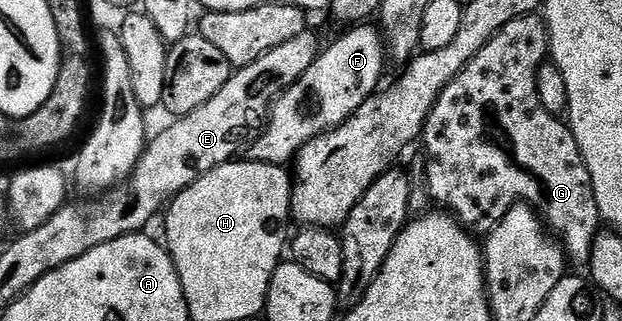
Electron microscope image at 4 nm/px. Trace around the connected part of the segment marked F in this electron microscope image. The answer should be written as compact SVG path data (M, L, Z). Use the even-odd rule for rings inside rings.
M358 23L345 31L338 41L326 44L301 79L273 102L261 138L247 150L248 160L288 166L311 139L339 127L348 117L354 117L359 107L378 92L380 85L377 84L385 73L385 61L385 42L380 28L373 23Z

